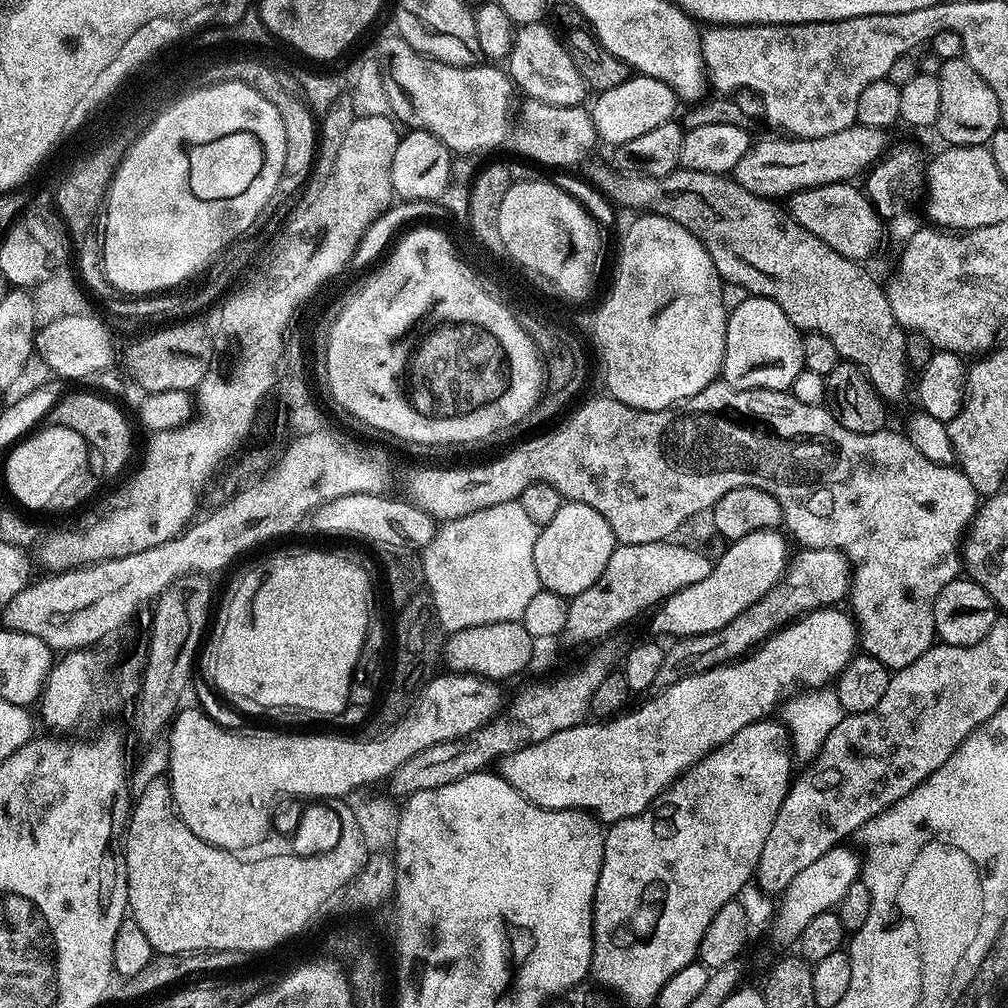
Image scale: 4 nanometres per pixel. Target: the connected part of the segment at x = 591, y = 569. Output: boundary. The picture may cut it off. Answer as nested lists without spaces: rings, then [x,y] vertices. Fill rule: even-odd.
[[[566,502],[558,514],[554,514],[554,518],[550,518],[550,522],[543,525],[536,534],[534,570],[538,570],[541,589],[565,598],[582,594],[582,590],[598,582],[616,545],[616,536],[610,530],[610,522],[606,522],[598,510],[590,510],[590,506],[585,504]]]

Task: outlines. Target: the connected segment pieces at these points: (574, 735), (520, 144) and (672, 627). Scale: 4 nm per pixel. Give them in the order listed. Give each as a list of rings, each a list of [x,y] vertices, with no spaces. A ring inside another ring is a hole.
[[[833,606],[801,616],[769,636],[751,654],[730,664],[720,664],[717,668],[690,674],[668,688],[659,689],[655,693],[657,696],[649,695],[649,700],[636,709],[633,707],[603,722],[592,722],[596,724],[583,722],[573,728],[559,730],[545,741],[534,742],[508,753],[498,760],[498,775],[510,782],[510,786],[514,786],[514,790],[518,790],[518,794],[522,794],[522,798],[531,804],[540,808],[579,808],[582,812],[592,813],[608,826],[645,812],[668,785],[705,754],[734,738],[738,730],[750,726],[754,721],[771,717],[772,707],[776,703],[777,707],[785,694],[801,686],[816,688],[835,681],[840,671],[852,661],[858,648],[858,629],[853,617],[847,611],[844,613],[840,610]]]
[[[531,98],[523,102],[510,128],[510,144],[512,140],[512,148],[518,155],[548,168],[568,168],[590,155],[592,147],[598,144],[592,114],[587,107],[554,106]]]
[[[779,531],[755,532],[746,534],[746,538],[738,538],[727,545],[728,548],[720,557],[715,557],[710,574],[702,578],[702,582],[694,582],[694,586],[686,586],[680,592],[675,592],[667,600],[659,605],[656,617],[653,618],[652,624],[664,636],[671,638],[683,638],[685,636],[697,636],[698,634],[710,634],[714,630],[722,630],[726,622],[730,622],[758,602],[766,590],[770,590],[773,585],[780,580],[784,574],[785,567],[790,559],[790,551],[784,545],[784,540],[780,537]]]

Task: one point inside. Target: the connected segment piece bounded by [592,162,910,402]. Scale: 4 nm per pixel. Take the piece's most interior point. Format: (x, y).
(753, 243)

